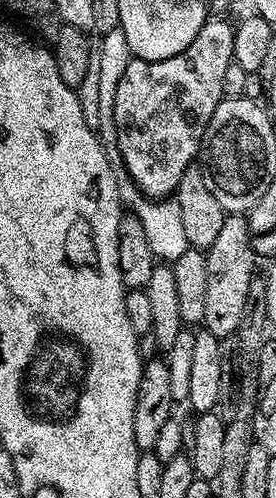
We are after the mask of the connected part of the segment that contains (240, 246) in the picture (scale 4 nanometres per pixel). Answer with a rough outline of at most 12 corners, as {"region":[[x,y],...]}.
{"region":[[228,214],[206,252],[202,326],[231,339],[258,255],[244,214]]}

